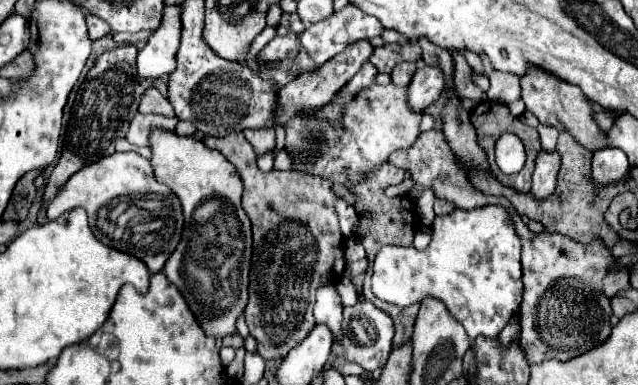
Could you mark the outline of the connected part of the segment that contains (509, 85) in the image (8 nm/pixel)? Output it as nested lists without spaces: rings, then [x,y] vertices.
[[[481,57],[481,59],[483,59],[485,71],[487,71],[489,81],[491,81],[487,97],[493,99],[493,101],[501,101],[501,103],[511,103],[511,101],[519,99],[521,97],[519,79],[513,77],[513,75],[509,75],[509,73],[499,73],[499,71],[489,69],[489,59],[487,57]]]

